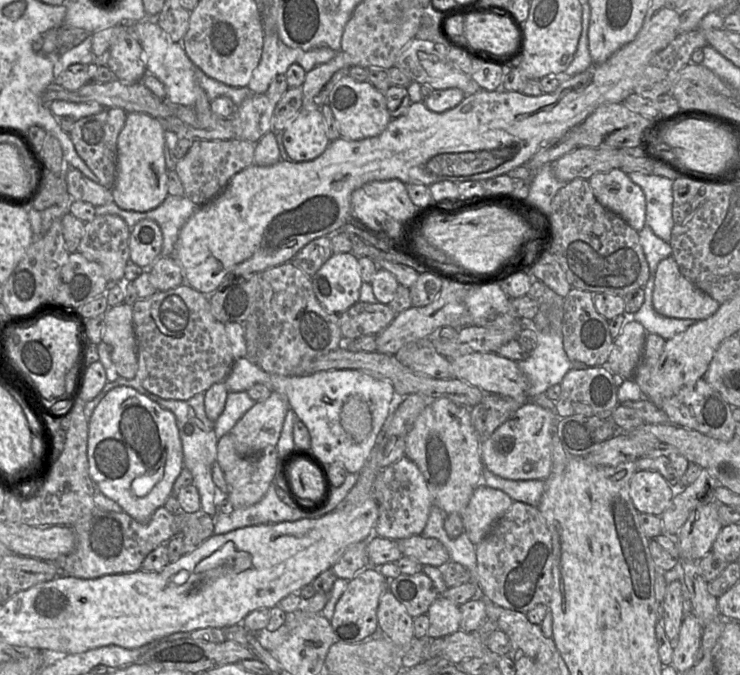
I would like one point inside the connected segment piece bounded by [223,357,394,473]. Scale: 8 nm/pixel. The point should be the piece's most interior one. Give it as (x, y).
(344, 410)

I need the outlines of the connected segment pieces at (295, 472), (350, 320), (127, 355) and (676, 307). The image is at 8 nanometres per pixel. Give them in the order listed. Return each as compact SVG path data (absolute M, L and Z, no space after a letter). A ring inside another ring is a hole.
M297 456L291 462L291 480L296 493L317 498L322 491L322 473L313 461Z
M358 301L339 314L343 340L351 341L361 336L377 335L395 318L396 313L388 304Z
M122 303L104 314L103 341L120 377L134 379L138 371L137 341L133 326L133 308Z
M672 256L661 260L657 266L652 304L663 316L697 320L712 316L720 306L681 274Z

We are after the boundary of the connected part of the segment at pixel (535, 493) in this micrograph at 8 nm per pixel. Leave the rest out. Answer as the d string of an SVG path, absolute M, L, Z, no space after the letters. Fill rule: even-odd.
M486 468L483 470L482 484L495 489L501 489L513 501L520 501L537 507L546 488L546 481L543 479L505 479L493 474Z

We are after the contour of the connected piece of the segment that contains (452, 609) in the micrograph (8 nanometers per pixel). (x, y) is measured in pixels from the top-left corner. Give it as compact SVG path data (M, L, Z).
M439 596L429 607L428 637L445 637L460 629L461 610L452 600Z

